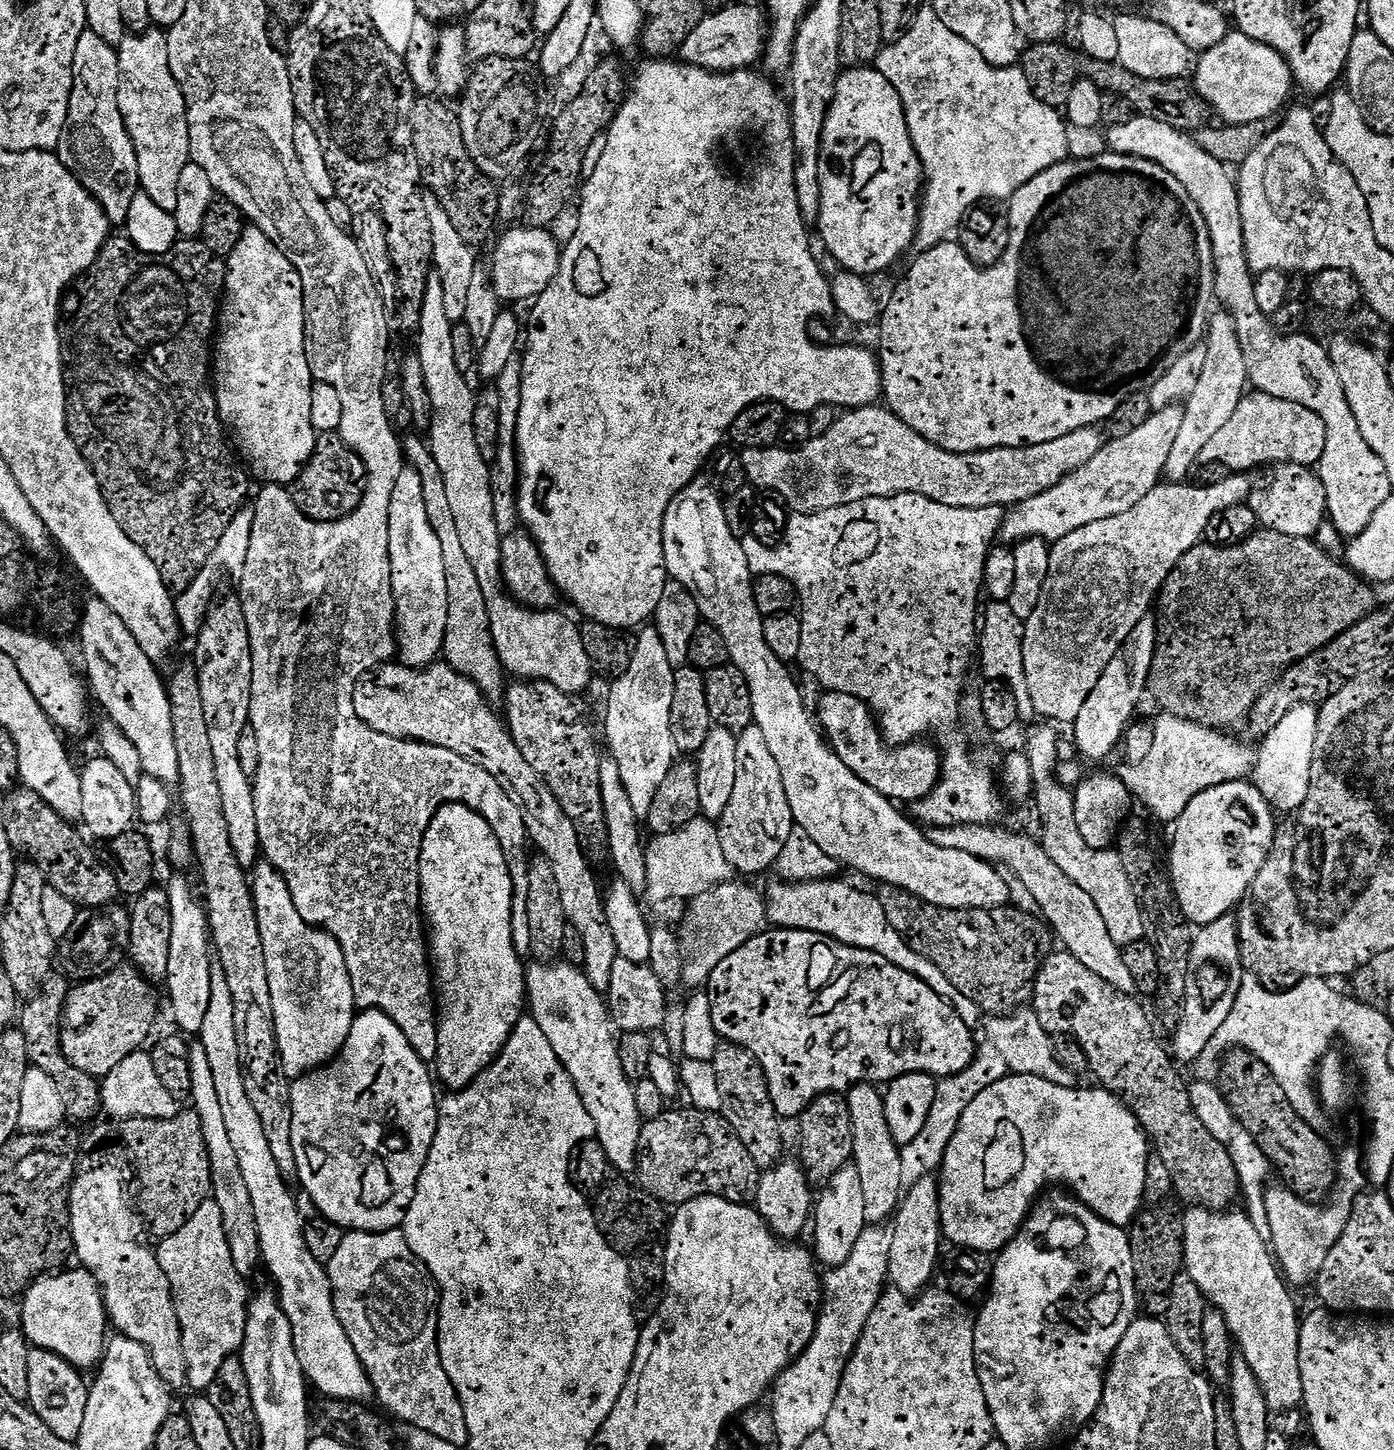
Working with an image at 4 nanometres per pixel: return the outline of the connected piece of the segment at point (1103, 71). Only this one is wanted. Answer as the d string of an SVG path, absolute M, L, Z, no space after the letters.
M1033 43L1026 53L1026 71L1028 79L1032 81L1032 88L1035 89L1036 96L1052 108L1063 109L1077 82L1087 78L1094 81L1101 92L1109 97L1121 96L1133 108L1133 113L1146 118L1158 118L1159 121L1189 134L1209 127L1211 120L1208 119L1213 119L1213 109L1204 97L1196 93L1195 87L1187 79L1155 80L1139 77L1110 61L1093 60L1076 48L1075 52L1065 44Z

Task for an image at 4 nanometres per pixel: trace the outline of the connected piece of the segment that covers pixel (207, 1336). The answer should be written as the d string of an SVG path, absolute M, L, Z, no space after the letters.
M218 1211L211 1212L199 1221L200 1228L189 1226L162 1240L164 1273L182 1301L187 1319L192 1319L192 1336L190 1332L186 1344L186 1384L196 1394L208 1390L211 1384L213 1387L224 1365L244 1347L250 1305L248 1284L244 1281L247 1279L235 1266L224 1220Z

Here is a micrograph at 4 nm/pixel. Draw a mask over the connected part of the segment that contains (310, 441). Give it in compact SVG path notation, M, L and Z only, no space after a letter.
M255 234L256 236L249 235L247 237L246 243L239 249L238 257L240 256L240 265L237 266L235 269L234 267L231 269L230 272L230 296L232 292L232 301L227 301L226 304L226 311L223 313L222 320L224 323L224 320L226 323L228 323L228 328L221 327L218 332L218 351L215 353L214 356L214 376L215 379L218 381L219 387L220 384L224 389L219 389L218 392L218 404L219 407L222 409L223 415L227 417L227 419L230 421L230 428L231 431L234 433L236 431L236 436L238 439L240 439L240 444L242 447L244 447L244 452L246 455L249 456L250 459L252 459L252 464L250 463L250 468L253 473L256 472L258 475L261 476L262 479L264 479L264 482L267 482L268 484L279 484L281 486L292 486L299 481L300 475L304 473L304 469L308 467L309 462L312 461L312 455L316 452L318 447L318 439L316 440L316 434L318 435L318 424L317 421L314 419L314 409L317 407L317 398L314 395L314 383L312 384L312 374L314 375L314 364L313 361L310 359L310 352L308 349L304 346L304 308L300 308L300 280L296 280L296 272L292 272L292 268L288 268L288 260L284 260L284 251L285 249L281 247L279 243L275 239L269 238L267 235L264 234Z

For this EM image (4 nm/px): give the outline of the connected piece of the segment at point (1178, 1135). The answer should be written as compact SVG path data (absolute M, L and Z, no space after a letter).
M1060 950L1049 955L1041 963L1040 973L1036 976L1034 993L1034 1009L1041 1019L1042 1026L1051 1034L1061 1032L1064 1036L1073 1036L1080 1043L1092 1072L1099 1083L1109 1092L1119 1096L1132 1112L1135 1113L1141 1126L1148 1133L1151 1143L1162 1162L1166 1162L1166 1170L1172 1175L1172 1186L1175 1195L1184 1200L1192 1200L1193 1205L1217 1210L1227 1209L1241 1195L1238 1170L1231 1161L1229 1145L1214 1138L1206 1126L1198 1118L1191 1106L1191 1090L1189 1081L1180 1077L1181 1069L1174 1063L1169 1049L1160 1045L1157 1029L1149 1009L1144 1009L1135 999L1135 995L1120 992L1119 989L1103 981L1098 974L1088 970L1086 966L1067 950Z

